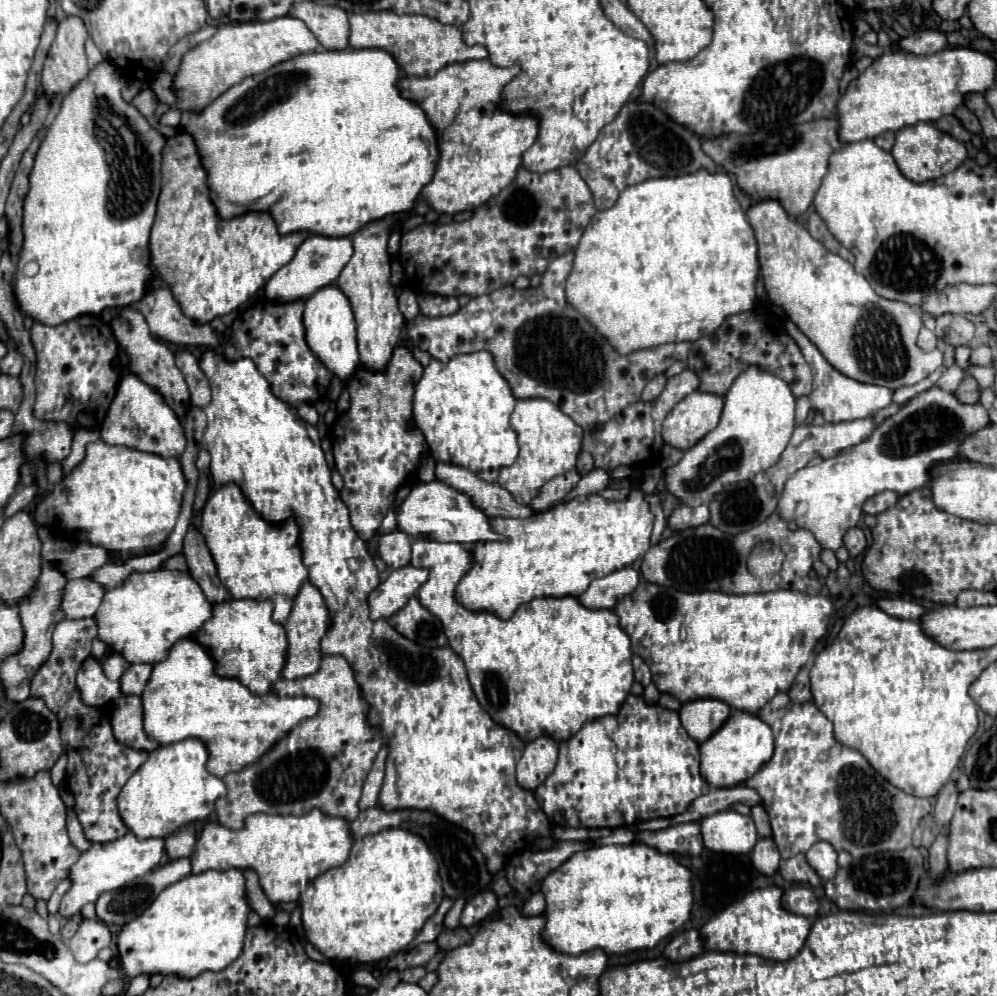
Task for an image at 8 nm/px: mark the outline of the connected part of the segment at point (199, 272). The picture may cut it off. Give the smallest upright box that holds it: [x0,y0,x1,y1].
[150,130,308,324]

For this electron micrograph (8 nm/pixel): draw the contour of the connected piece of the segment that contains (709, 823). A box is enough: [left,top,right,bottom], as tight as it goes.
[700,810,758,854]

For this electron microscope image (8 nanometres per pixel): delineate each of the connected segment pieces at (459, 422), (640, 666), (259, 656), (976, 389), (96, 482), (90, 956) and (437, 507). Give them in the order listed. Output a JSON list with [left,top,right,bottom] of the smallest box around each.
[[412,350,518,474],[634,656,652,686],[192,600,286,694],[954,374,980,404],[34,440,186,559],[68,918,112,962],[396,480,502,546]]

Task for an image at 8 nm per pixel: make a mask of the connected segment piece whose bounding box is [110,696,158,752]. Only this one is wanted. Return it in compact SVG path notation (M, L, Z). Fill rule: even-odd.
M138 696L120 698L112 710L110 724L114 738L120 744L144 752L152 752L158 748L158 744L148 740L148 736L142 730L142 702Z

